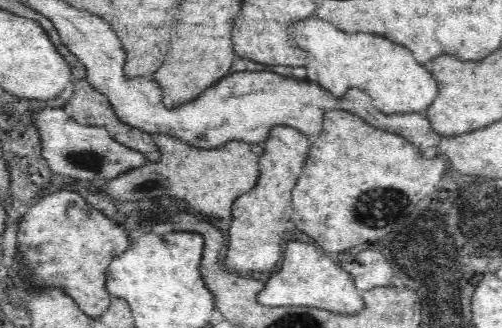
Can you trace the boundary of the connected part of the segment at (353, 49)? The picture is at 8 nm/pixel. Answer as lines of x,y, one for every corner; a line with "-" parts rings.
311,16
297,24
291,24
291,34
293,34
295,42
303,50
309,52
309,62
305,66
306,78
317,83
335,97
343,96
351,89
359,89
365,91
372,98
372,103
377,110
385,114
397,114
417,113
419,110
426,110
438,95
437,79
432,75
432,72
427,72
421,64
417,64
413,54
407,48
393,44
387,38
381,38
375,34
363,34
363,32
347,34
347,32
335,28
333,24
319,20
317,16

